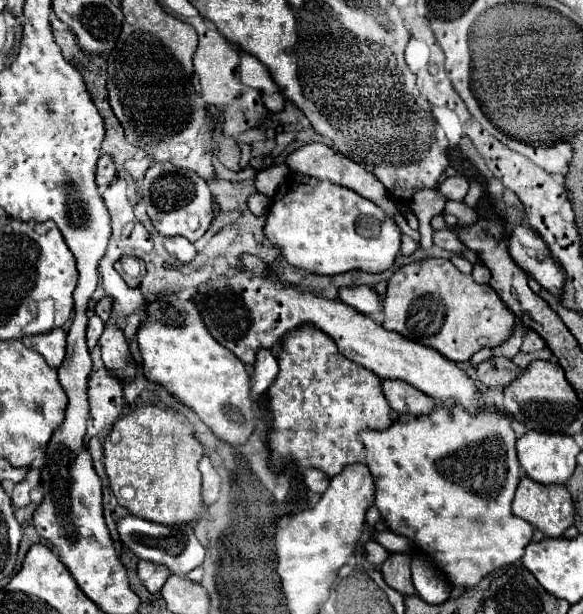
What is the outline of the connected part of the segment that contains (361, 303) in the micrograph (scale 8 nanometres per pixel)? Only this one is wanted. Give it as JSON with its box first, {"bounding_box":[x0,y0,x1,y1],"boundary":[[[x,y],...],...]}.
{"bounding_box":[340,285,382,315],"boundary":[[[358,285],[358,287],[342,287],[340,291],[340,299],[354,307],[356,311],[364,313],[364,315],[374,315],[380,307],[382,307],[382,299],[380,295],[374,291],[374,287],[370,285]]]}

